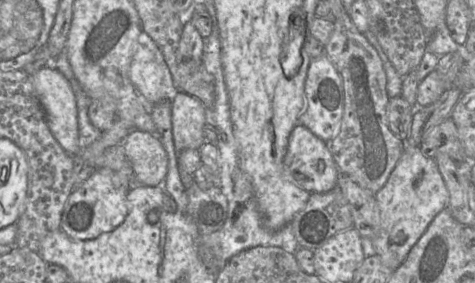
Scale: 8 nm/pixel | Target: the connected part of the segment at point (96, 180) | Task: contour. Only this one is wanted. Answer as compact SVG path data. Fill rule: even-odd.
M97 169L69 195L61 217L60 228L77 240L90 240L117 228L128 213L126 195L130 188L121 183L120 177L109 169Z

